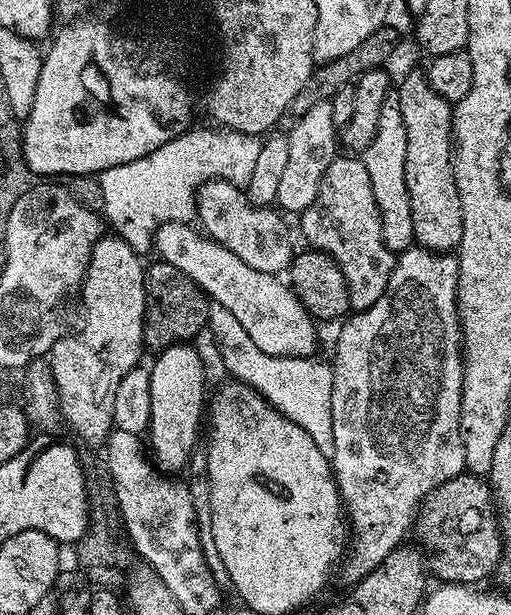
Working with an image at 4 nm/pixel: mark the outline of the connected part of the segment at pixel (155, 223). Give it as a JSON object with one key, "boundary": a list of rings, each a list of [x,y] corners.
{"boundary":[[[216,126],[207,127],[193,127],[181,136],[175,136],[173,140],[166,142],[166,146],[158,146],[158,150],[154,150],[134,162],[126,162],[122,166],[114,166],[110,170],[99,173],[100,200],[104,203],[103,219],[111,226],[115,235],[125,240],[135,252],[151,253],[154,248],[156,231],[166,222],[187,224],[195,221],[197,219],[196,189],[202,187],[206,182],[225,180],[234,186],[246,186],[250,182],[250,173],[254,170],[258,150],[262,143],[261,137],[251,136],[245,132],[229,132]]]}

